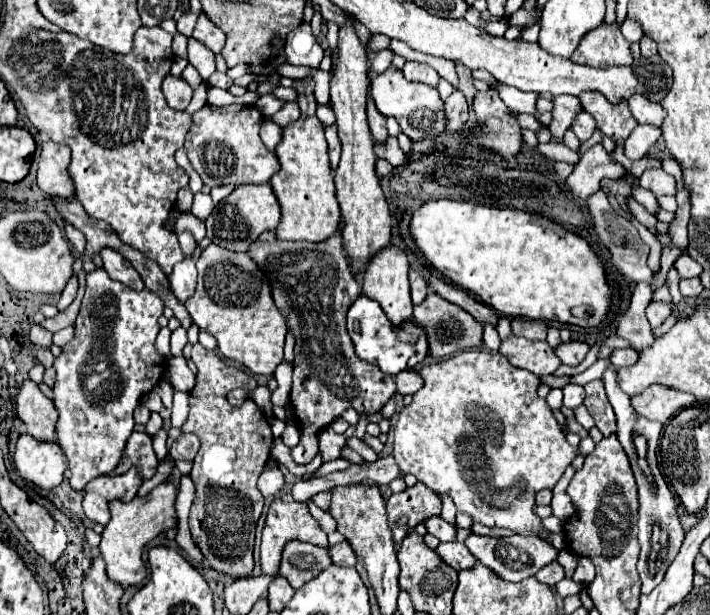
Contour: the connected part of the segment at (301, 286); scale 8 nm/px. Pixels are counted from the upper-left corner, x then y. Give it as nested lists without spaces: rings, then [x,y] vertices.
[[[266,231],[248,253],[266,271],[274,303],[296,335],[290,405],[300,429],[300,443],[292,449],[292,457],[296,463],[308,465],[318,453],[318,433],[324,427],[336,421],[348,407],[358,413],[378,413],[396,393],[396,383],[394,377],[356,355],[346,331],[346,313],[360,297],[362,287],[348,269],[338,233],[320,243],[306,243],[282,241],[274,231]]]

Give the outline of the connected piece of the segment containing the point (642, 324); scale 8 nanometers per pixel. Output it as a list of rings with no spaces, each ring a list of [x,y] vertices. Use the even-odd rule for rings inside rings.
[[[636,283],[630,309],[622,315],[618,331],[616,331],[620,337],[628,339],[632,343],[632,349],[636,349],[636,351],[642,351],[654,343],[652,327],[644,315],[650,299],[652,299],[650,287],[646,283]]]

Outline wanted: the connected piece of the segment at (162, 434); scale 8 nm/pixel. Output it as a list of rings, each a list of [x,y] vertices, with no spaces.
[[[160,429],[160,431],[152,437],[152,439],[154,439],[154,451],[159,462],[168,456],[168,449],[166,447],[167,437],[167,431],[164,431],[164,429]]]

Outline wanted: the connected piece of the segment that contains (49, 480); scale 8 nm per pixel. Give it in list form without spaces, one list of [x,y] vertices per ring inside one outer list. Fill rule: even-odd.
[[[20,435],[14,463],[20,475],[42,489],[52,489],[62,483],[62,473],[66,469],[66,459],[56,443],[46,443],[34,439],[32,435]]]

